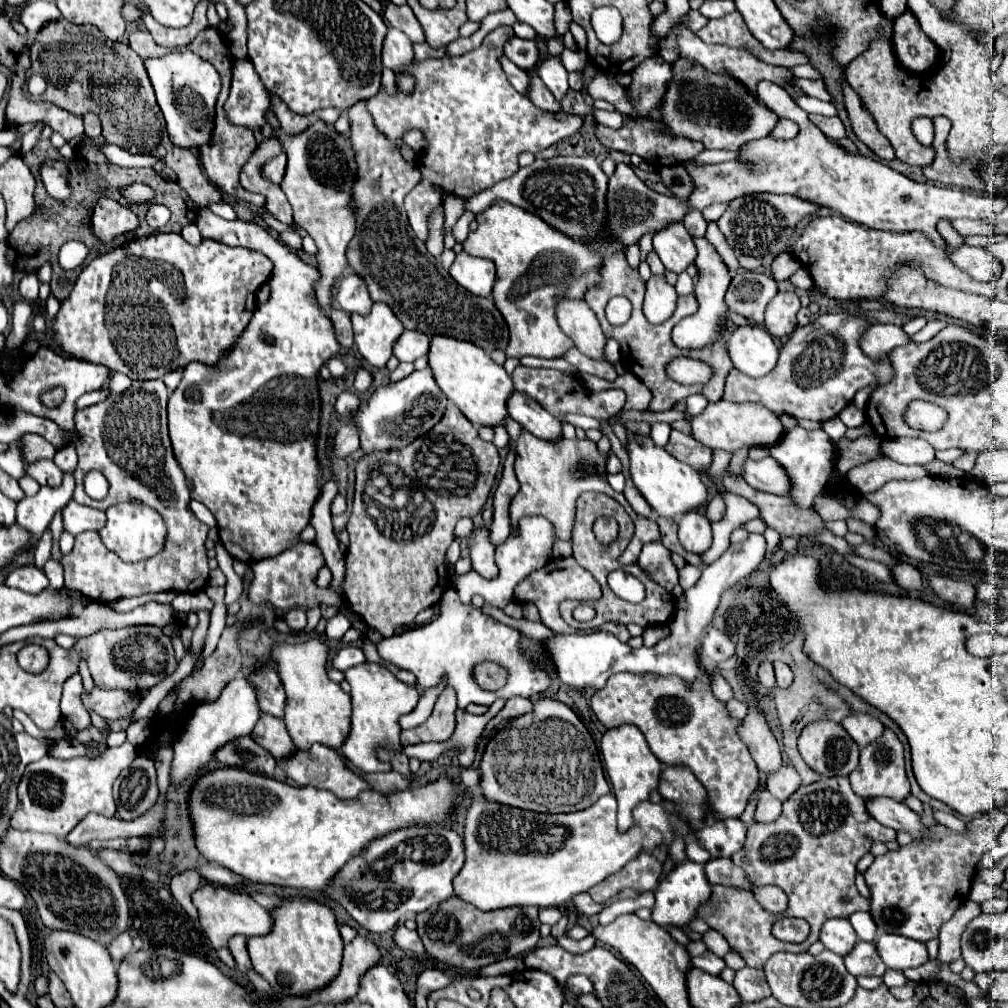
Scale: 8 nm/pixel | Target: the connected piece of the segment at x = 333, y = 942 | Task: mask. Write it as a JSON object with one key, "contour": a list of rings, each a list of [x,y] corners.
{"contour":[[[290,898],[276,906],[272,930],[266,936],[248,938],[254,970],[280,994],[308,994],[326,986],[340,970],[342,948],[334,912],[326,904],[308,898]]]}

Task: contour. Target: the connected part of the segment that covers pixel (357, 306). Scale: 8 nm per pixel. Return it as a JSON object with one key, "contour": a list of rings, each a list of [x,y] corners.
{"contour":[[[348,272],[336,292],[336,302],[340,304],[340,308],[348,314],[358,312],[358,314],[368,314],[372,300],[366,288],[366,282],[356,274],[356,272]]]}

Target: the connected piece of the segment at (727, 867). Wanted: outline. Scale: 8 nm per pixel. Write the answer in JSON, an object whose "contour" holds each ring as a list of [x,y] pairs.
{"contour":[[[716,858],[704,864],[704,872],[710,884],[728,884],[728,886],[742,886],[748,884],[744,872],[732,864],[730,858]]]}

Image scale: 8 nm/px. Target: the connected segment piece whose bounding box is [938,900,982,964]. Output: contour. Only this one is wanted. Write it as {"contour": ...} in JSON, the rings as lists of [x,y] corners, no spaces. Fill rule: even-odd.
{"contour":[[[968,900],[968,902],[956,912],[956,916],[954,916],[952,920],[948,920],[948,922],[940,928],[940,936],[938,936],[938,940],[940,940],[940,954],[938,954],[938,958],[940,958],[942,962],[950,964],[952,960],[960,958],[960,936],[962,936],[962,932],[968,928],[970,920],[972,920],[974,916],[978,916],[980,912],[982,912],[980,904]]]}

